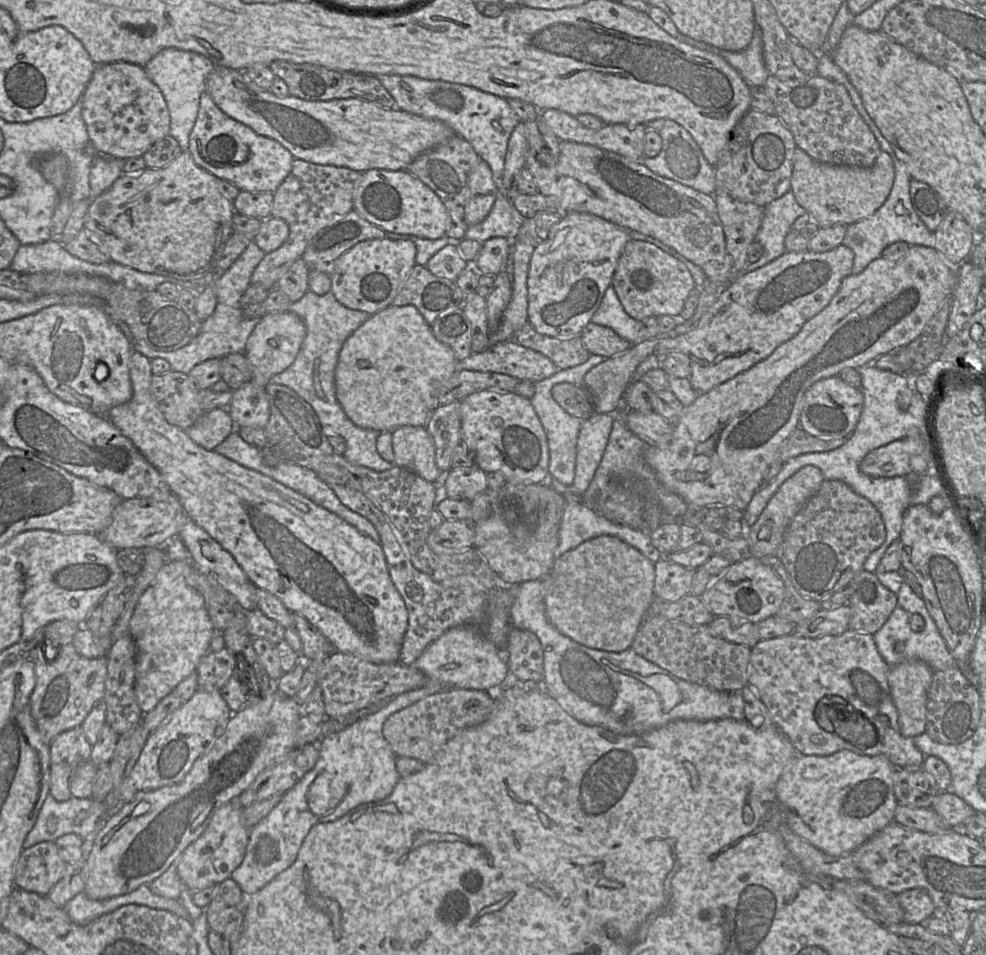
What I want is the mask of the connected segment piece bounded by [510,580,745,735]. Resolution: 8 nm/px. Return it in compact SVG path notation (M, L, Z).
M543 580L525 581L514 587L510 625L513 628L528 630L537 636L543 649L544 676L542 685L544 689L566 712L581 723L600 726L619 735L631 735L643 734L676 720L745 719L744 703L739 690L718 691L683 680L668 670L648 661L632 648L621 652L592 649L561 634L547 619Z

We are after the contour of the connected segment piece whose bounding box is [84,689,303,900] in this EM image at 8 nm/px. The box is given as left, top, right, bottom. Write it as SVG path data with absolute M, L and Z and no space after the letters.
M277 689L260 697L260 700L253 700L233 713L221 735L196 759L181 782L155 790L139 791L133 800L123 803L117 811L111 813L86 848L84 892L90 899L105 900L127 894L159 877L201 836L221 806L239 797L260 773L296 749L294 737L303 714L301 705L295 698L287 697Z

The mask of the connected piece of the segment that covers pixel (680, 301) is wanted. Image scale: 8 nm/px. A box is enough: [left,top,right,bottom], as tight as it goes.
[612,239,696,322]

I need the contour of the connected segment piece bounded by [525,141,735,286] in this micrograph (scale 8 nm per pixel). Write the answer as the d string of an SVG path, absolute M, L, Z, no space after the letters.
M569 141L559 142L559 155L553 166L544 166L528 149L525 167L531 172L538 193L555 198L564 213L589 213L625 229L658 239L679 254L699 266L708 282L727 286L734 278L734 263L726 250L723 226L717 212L713 195L707 195L674 180L652 172L641 161L633 161L614 152L595 146Z

